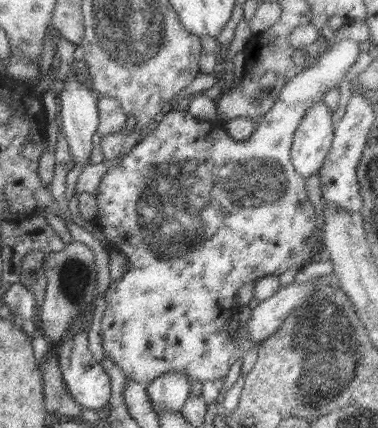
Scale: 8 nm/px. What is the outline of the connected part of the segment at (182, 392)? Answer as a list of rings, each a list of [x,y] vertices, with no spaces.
[[[168,371],[147,384],[147,392],[156,412],[179,411],[189,397],[188,377],[180,371]]]

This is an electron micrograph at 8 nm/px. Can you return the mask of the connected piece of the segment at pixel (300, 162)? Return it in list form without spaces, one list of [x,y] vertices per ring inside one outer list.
[[[318,102],[306,112],[293,137],[291,163],[305,179],[317,174],[331,149],[335,122],[327,104]]]

